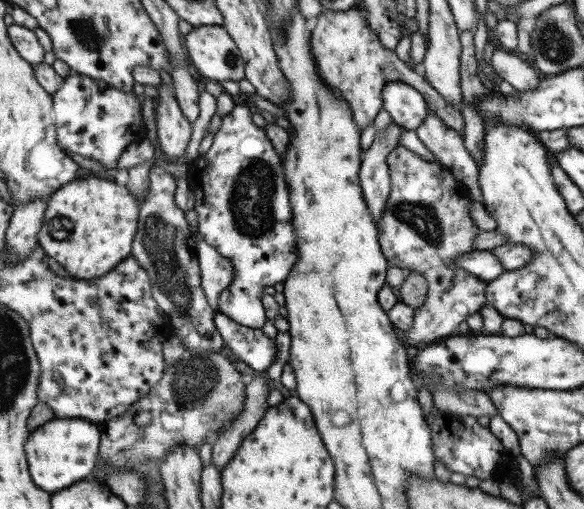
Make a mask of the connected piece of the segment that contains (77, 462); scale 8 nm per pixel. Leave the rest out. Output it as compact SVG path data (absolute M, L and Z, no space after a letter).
M55 418L32 431L26 444L32 478L41 489L57 493L92 474L100 457L101 426L81 418Z

